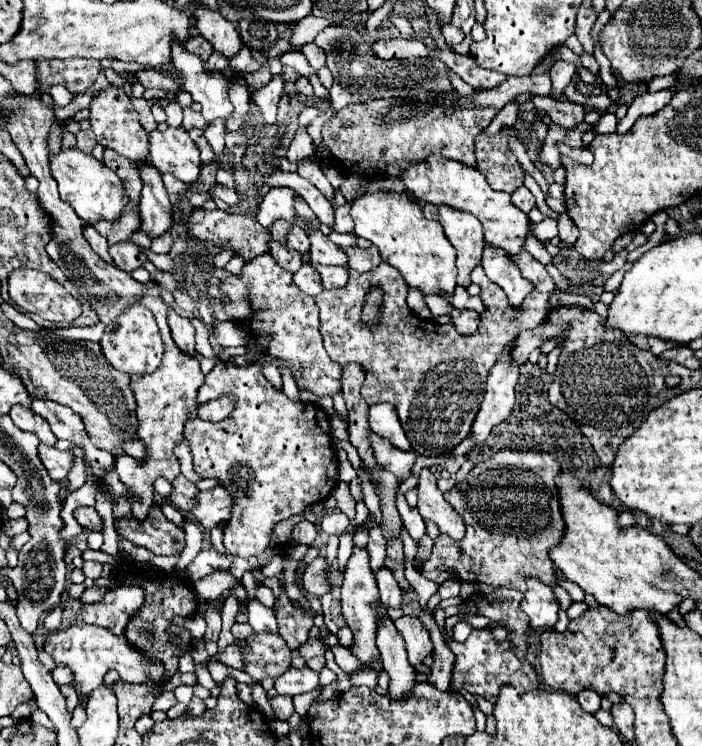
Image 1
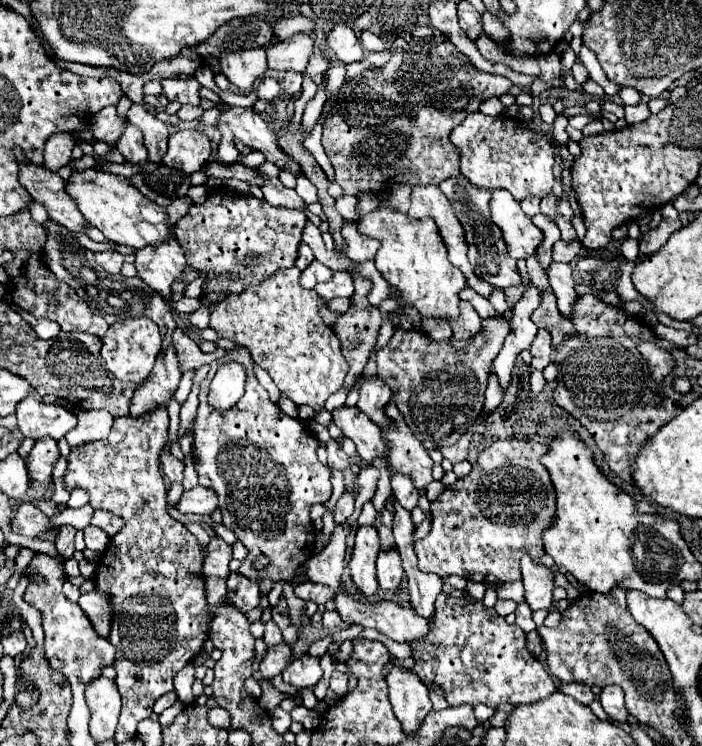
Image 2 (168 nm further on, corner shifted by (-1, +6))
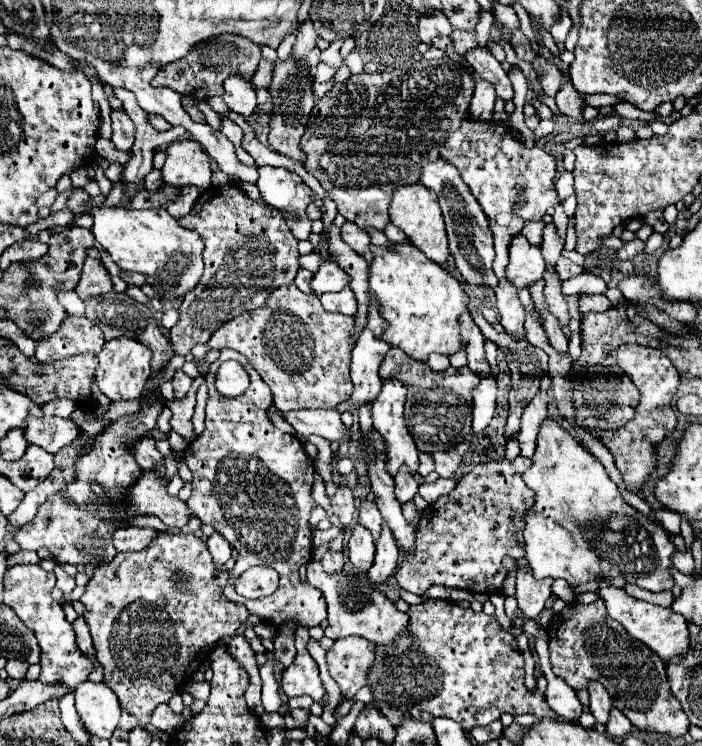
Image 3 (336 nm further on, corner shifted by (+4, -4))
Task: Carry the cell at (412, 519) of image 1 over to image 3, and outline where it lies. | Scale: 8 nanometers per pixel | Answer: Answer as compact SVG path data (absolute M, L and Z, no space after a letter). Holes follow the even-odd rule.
M407 466L399 468L399 472L395 474L395 494L397 494L397 500L403 504L403 502L409 502L413 500L413 496L417 494L417 480L413 478L413 474L407 470Z

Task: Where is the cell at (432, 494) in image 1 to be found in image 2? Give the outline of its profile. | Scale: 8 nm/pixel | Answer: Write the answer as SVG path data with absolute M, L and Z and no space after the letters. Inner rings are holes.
M394 402L392 406L388 406L388 412L400 426L400 430L382 430L384 438L390 444L388 464L392 464L400 474L408 474L414 486L422 492L424 486L428 486L434 480L432 478L434 462L428 456L426 448L420 444L420 440L408 430L408 426L404 426L404 420Z

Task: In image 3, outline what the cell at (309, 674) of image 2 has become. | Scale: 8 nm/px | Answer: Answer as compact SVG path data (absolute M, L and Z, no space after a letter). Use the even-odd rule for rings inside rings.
M299 628L295 632L295 648L297 656L293 664L283 672L281 688L283 692L293 698L293 696L311 696L317 704L323 704L323 686L319 680L319 668L317 662L311 658L307 652L307 642L309 642L309 632L307 628Z

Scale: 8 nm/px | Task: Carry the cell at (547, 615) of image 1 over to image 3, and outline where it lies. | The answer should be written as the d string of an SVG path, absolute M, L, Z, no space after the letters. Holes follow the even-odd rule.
M519 570L517 572L517 602L519 608L525 612L527 618L535 620L539 618L545 600L551 596L551 584L553 578L543 578L543 580L535 580L531 572L527 570Z

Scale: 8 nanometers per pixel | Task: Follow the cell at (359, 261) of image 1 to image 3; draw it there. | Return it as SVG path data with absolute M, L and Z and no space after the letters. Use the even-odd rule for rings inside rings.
M345 222L343 226L341 226L341 238L343 238L343 242L347 242L359 256L363 256L367 262L371 262L373 260L373 252L371 252L371 238L369 238L369 234L363 230L363 228L359 228L357 224L353 224L353 222Z

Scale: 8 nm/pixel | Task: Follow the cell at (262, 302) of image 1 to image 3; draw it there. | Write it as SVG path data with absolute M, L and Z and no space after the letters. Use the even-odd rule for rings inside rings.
M295 284L275 290L263 308L229 320L207 344L195 346L191 354L199 360L209 350L233 348L241 352L271 388L273 404L281 412L301 408L337 408L353 394L349 378L351 350L355 348L355 320L329 314L317 296L301 292Z

